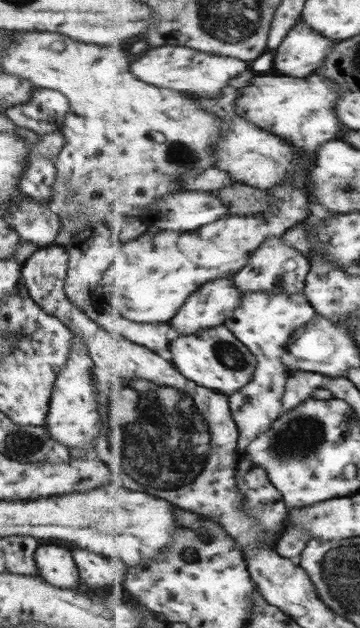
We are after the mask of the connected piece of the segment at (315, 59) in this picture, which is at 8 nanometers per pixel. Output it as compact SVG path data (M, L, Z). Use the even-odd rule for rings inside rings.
M300 17L284 42L272 52L272 68L289 77L307 77L331 55L331 43L339 43L339 40L321 35Z

